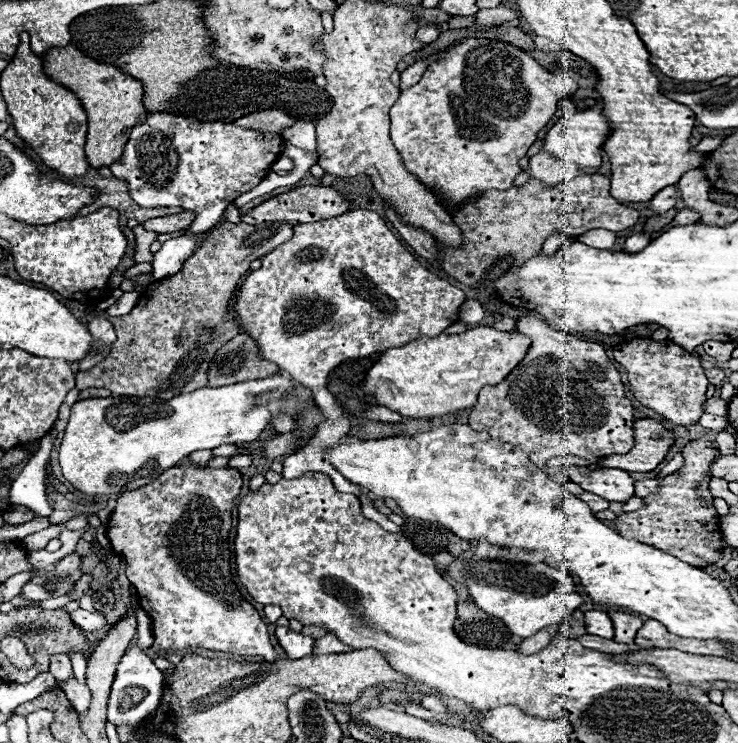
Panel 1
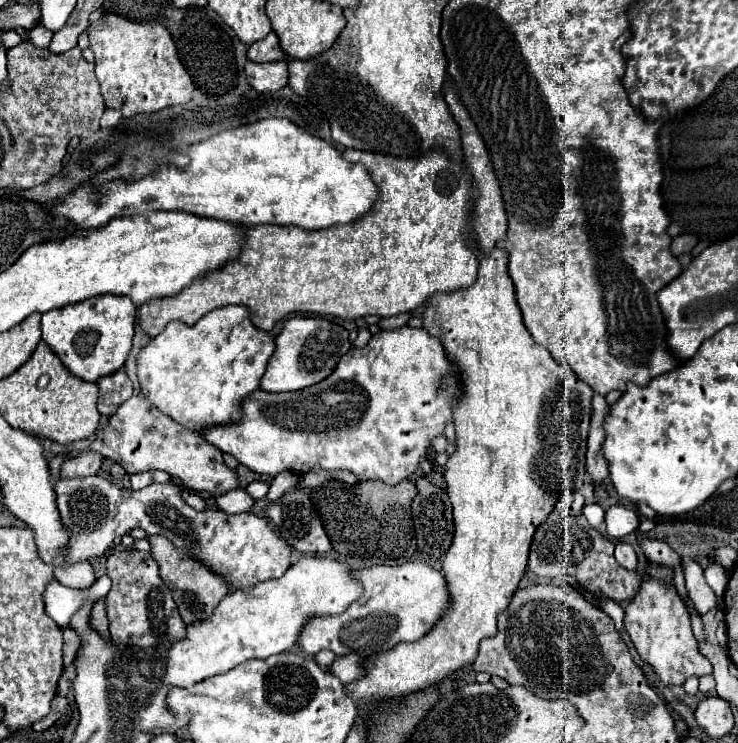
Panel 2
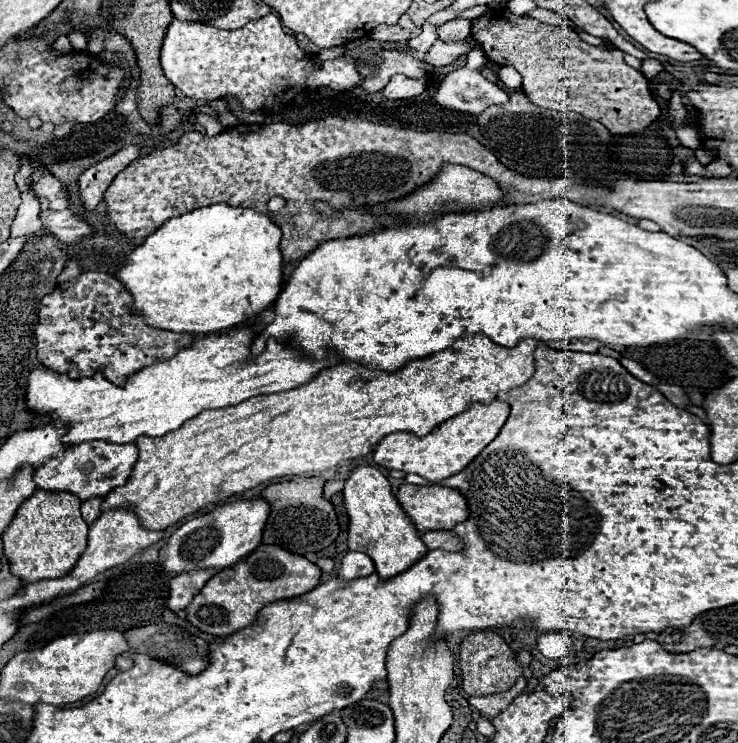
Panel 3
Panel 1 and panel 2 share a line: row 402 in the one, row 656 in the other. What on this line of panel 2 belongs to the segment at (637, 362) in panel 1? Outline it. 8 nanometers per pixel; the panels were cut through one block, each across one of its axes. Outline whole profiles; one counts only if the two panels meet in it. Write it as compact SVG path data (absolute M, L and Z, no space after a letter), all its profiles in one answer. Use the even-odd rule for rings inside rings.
M656 578L642 584L640 594L626 608L624 622L640 658L654 668L666 686L680 686L690 676L712 674L712 664L700 654L698 642L692 634L690 616L674 588L664 586Z

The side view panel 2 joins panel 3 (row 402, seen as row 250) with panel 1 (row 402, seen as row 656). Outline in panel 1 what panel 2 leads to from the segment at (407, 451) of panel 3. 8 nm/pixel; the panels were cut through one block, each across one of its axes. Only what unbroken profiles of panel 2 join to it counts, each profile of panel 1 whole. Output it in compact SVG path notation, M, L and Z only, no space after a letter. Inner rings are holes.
M478 326L454 336L420 336L380 354L360 384L362 396L370 404L386 406L410 418L434 418L472 408L480 388L502 382L502 378L524 360L530 346L530 338L520 332L500 332L488 326Z

